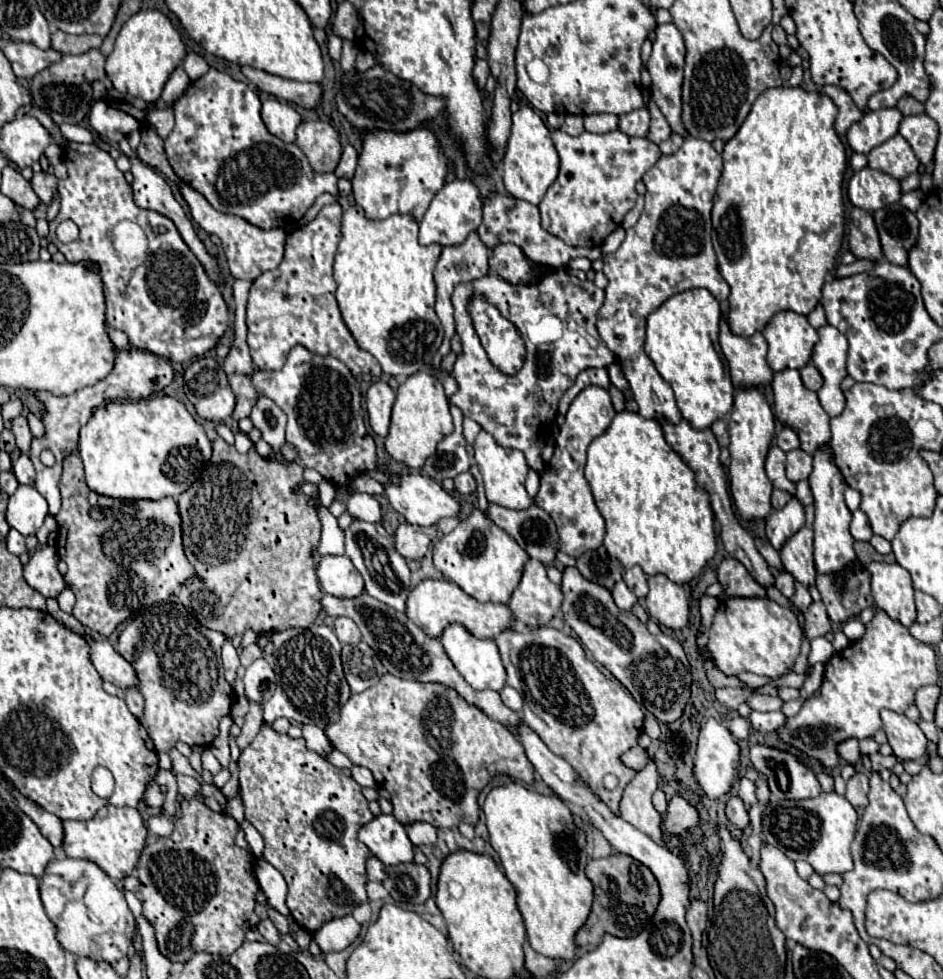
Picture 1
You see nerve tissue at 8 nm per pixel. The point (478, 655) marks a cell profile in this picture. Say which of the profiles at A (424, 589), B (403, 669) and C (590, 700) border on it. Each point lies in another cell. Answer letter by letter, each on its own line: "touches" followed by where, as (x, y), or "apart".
A: touches (467, 630)
B: touches (460, 672)
C: touches (501, 661)

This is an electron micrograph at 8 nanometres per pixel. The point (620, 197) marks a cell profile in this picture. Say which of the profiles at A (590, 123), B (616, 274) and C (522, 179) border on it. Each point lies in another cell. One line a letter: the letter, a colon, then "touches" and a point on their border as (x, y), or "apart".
A: touches (600, 133)
B: touches (651, 167)
C: touches (558, 167)

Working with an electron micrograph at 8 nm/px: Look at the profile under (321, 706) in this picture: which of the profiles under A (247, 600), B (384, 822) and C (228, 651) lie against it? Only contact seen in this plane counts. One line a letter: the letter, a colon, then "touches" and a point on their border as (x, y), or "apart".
A: touches (293, 627)
B: apart
C: apart

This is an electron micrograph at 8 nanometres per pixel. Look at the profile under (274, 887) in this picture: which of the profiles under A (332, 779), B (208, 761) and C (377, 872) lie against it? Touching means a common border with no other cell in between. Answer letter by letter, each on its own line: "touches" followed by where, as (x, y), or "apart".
A: touches (285, 882)
B: apart
C: apart

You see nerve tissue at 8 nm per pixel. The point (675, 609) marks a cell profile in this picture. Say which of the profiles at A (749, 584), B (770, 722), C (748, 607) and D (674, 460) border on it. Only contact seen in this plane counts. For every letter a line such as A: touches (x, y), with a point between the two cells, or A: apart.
A: apart
B: apart
C: apart
D: touches (667, 578)

